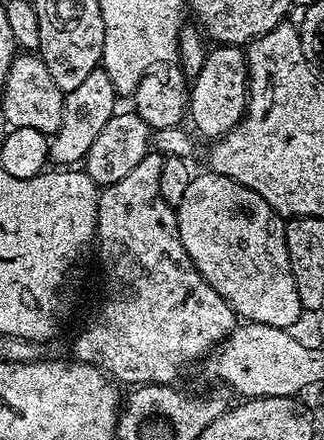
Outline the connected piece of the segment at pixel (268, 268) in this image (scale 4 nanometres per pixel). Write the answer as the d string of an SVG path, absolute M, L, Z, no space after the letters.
M194 173L187 184L183 200L176 206L179 240L187 250L187 256L195 268L227 302L238 319L255 324L267 324L271 328L289 330L303 317L299 288L295 288L295 276L291 276L291 260L287 256L285 222L275 213L271 204L263 200L251 188L239 184L222 174Z

